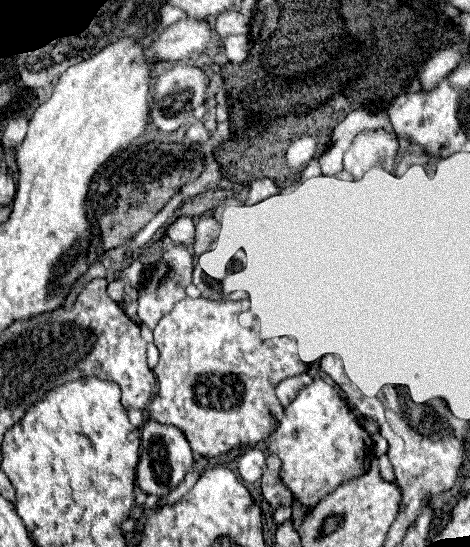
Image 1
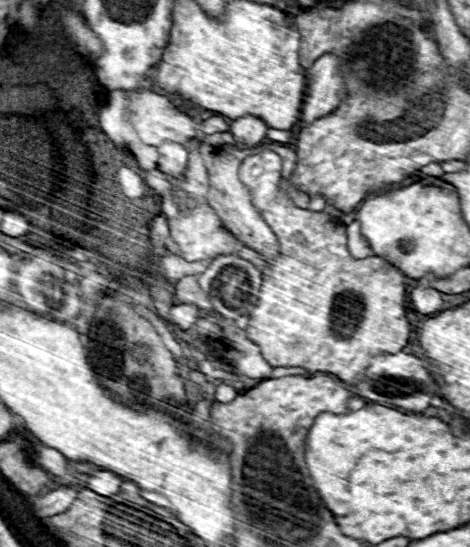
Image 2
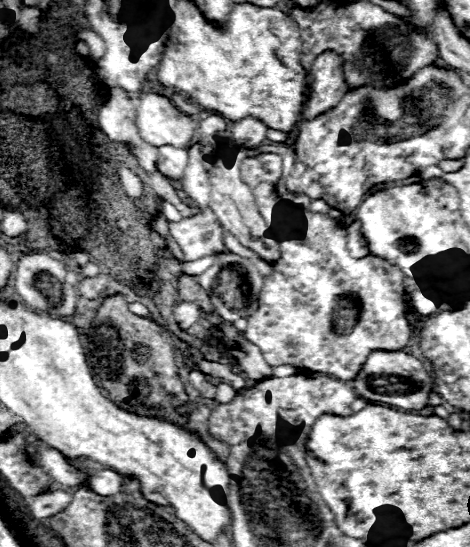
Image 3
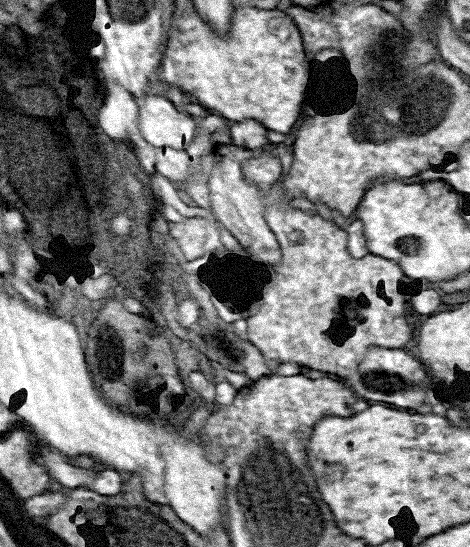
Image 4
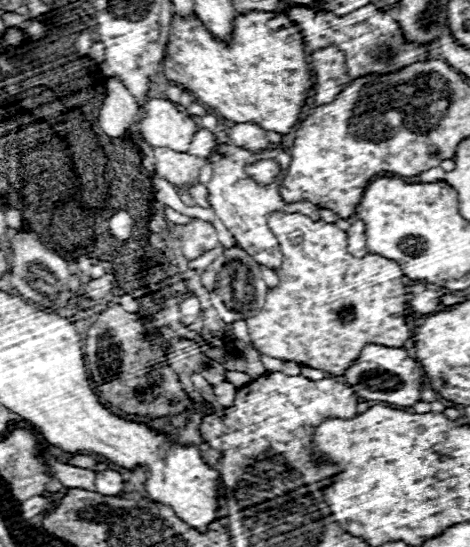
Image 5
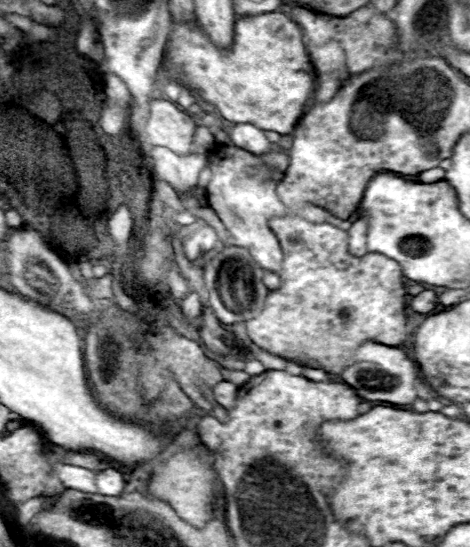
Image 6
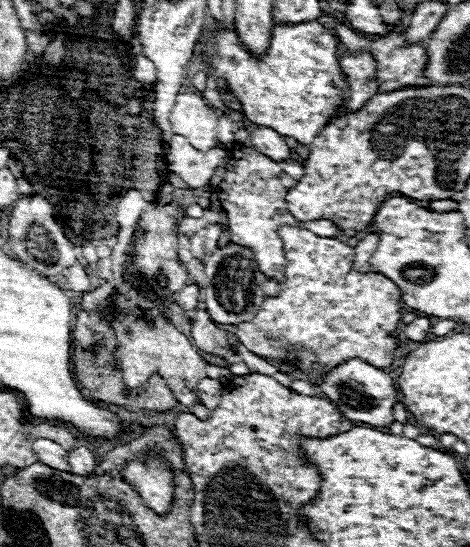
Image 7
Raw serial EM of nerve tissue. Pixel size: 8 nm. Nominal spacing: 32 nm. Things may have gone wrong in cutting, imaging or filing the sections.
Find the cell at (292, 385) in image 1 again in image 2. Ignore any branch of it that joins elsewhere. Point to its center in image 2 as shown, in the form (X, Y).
(359, 248)

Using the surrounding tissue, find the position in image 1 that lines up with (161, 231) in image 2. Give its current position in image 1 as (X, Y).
(261, 192)

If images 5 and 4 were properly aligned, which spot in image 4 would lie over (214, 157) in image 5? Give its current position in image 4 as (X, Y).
(214, 157)

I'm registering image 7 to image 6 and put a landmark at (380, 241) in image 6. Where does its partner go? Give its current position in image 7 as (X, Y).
(383, 263)

